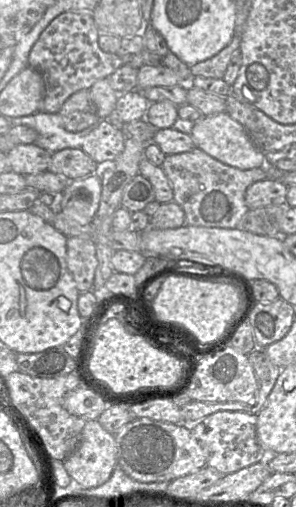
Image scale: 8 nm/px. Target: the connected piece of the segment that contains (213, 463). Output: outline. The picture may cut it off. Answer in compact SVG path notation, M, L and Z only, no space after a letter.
M218 411L189 426L206 450L206 466L226 475L267 459L267 453L258 443L256 425L257 414Z

